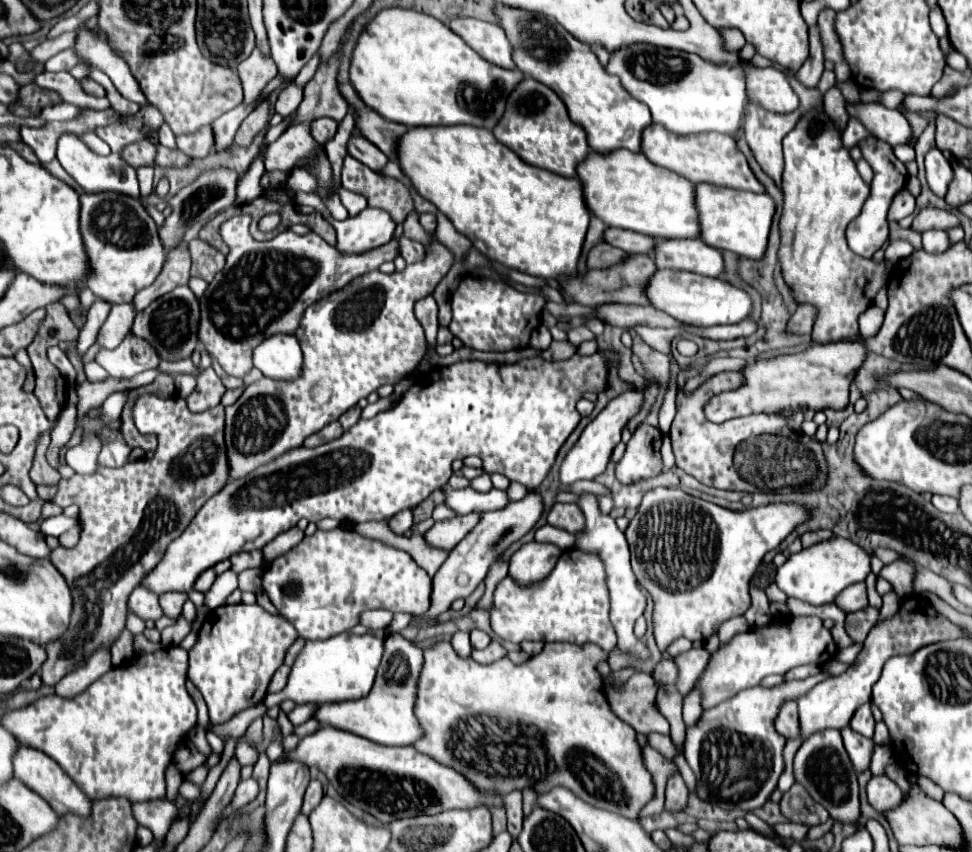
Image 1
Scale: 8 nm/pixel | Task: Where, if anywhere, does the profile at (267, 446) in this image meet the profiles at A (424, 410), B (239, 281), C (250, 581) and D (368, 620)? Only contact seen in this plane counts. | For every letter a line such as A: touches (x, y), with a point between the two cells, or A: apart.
A: touches (265, 463)
B: touches (330, 293)
C: apart
D: apart

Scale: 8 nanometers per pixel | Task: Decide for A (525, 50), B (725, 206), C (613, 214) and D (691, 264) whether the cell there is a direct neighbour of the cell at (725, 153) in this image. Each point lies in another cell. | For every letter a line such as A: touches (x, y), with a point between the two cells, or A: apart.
A: touches (642, 137)
B: touches (731, 187)
C: touches (668, 169)
D: apart

